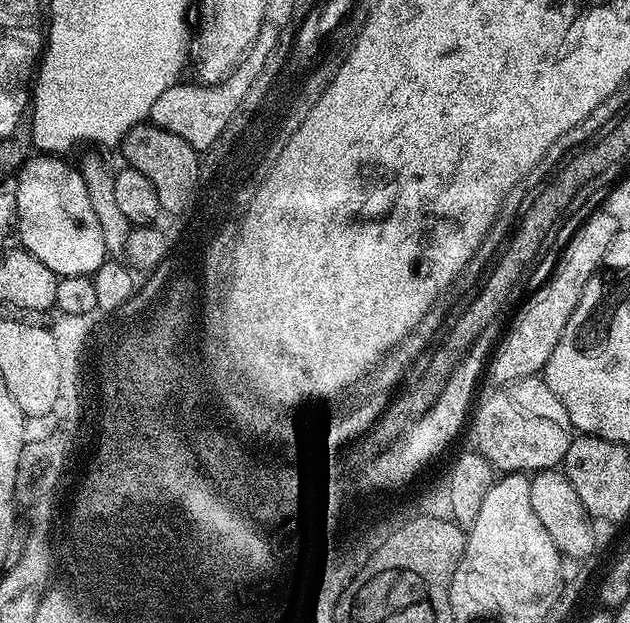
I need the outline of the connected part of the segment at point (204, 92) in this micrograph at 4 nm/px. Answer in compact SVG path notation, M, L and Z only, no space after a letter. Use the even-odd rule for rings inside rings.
M268 26L268 30L264 30L264 46L251 46L248 53L240 59L236 69L220 82L195 84L196 86L177 84L166 88L166 92L157 94L156 99L148 107L151 125L174 132L174 136L182 136L182 140L186 140L186 144L193 146L197 152L210 149L214 144L212 138L219 134L220 127L227 122L228 115L235 109L245 87L248 87L249 79L260 70L264 54L267 54L267 45L272 45L272 38L277 39L279 36L281 36L279 30L272 30L272 26Z

